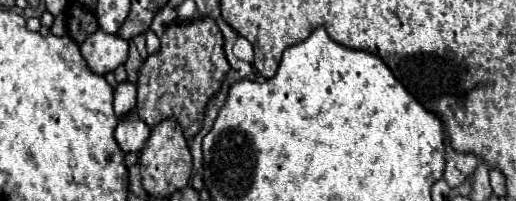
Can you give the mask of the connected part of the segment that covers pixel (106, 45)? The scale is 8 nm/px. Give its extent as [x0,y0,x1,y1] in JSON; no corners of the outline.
[80,30,128,76]

